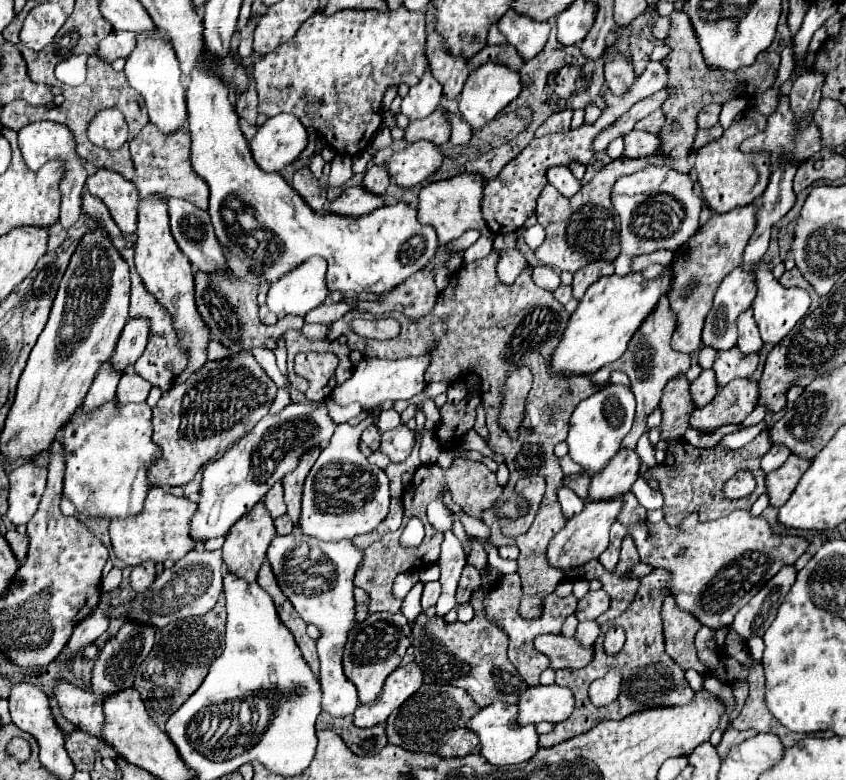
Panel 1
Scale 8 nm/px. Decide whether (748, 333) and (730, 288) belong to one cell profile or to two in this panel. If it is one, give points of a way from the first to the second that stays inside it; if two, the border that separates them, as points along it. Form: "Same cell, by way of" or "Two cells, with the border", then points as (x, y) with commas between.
Two cells, with the border (736, 346), (738, 341), (738, 318), (747, 309), (751, 308)

